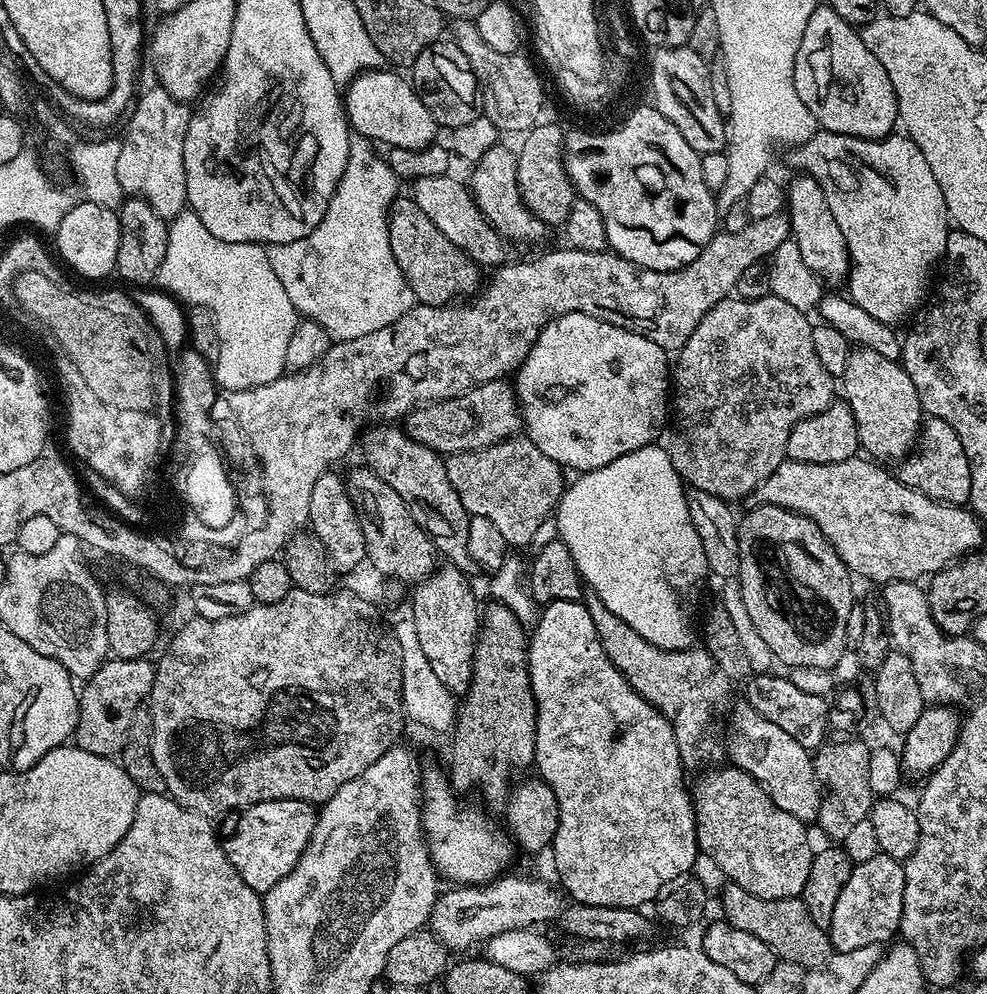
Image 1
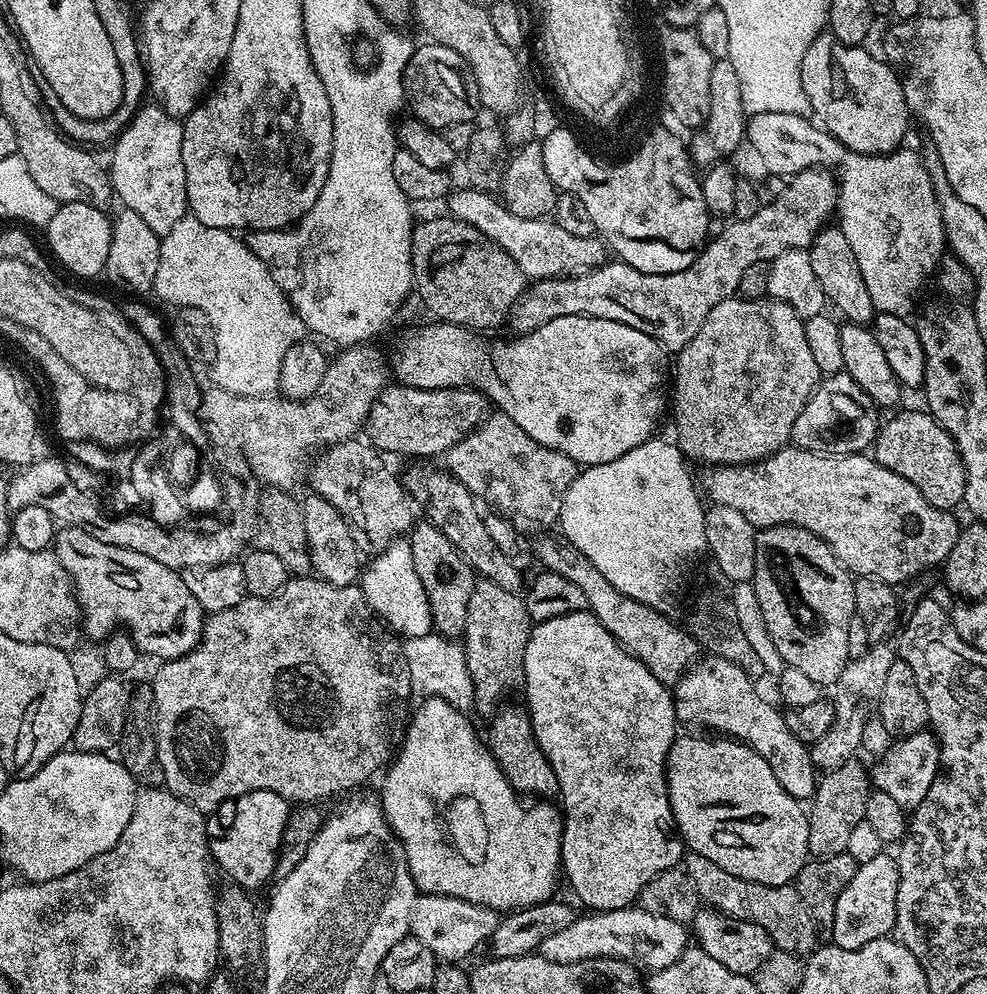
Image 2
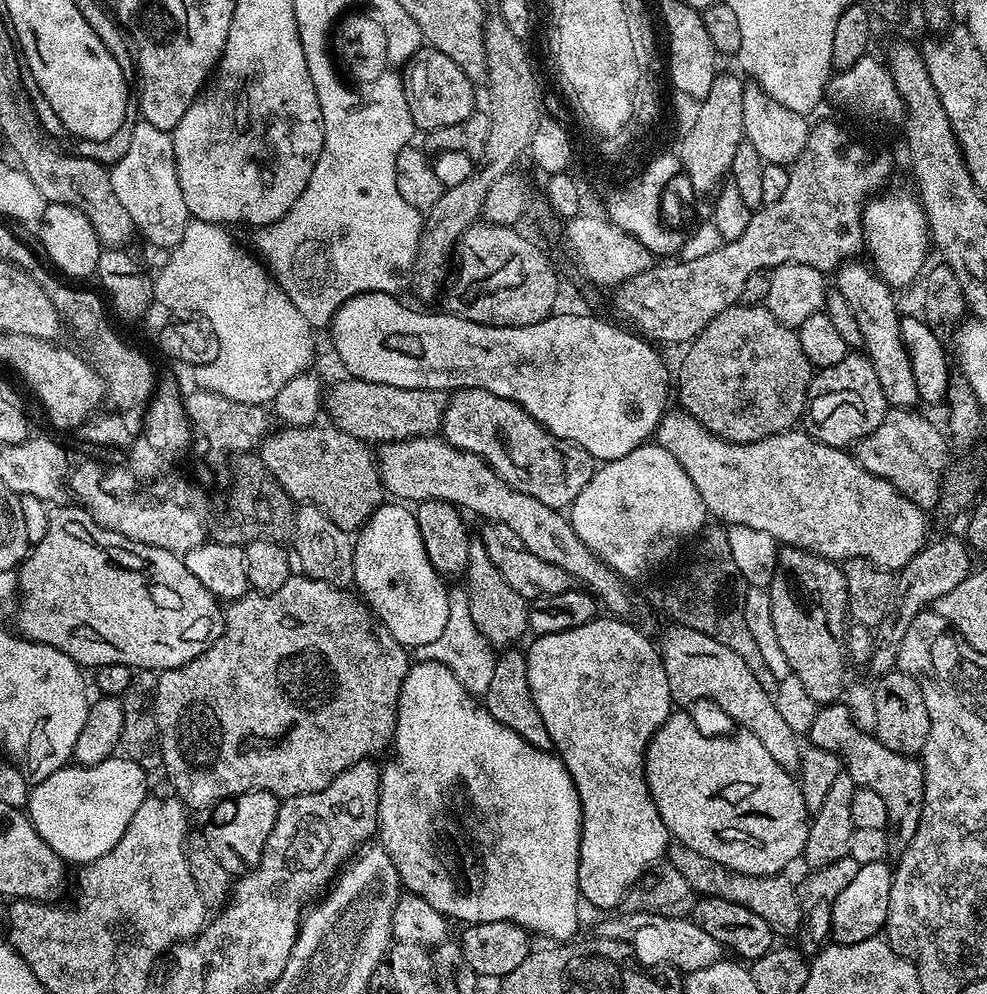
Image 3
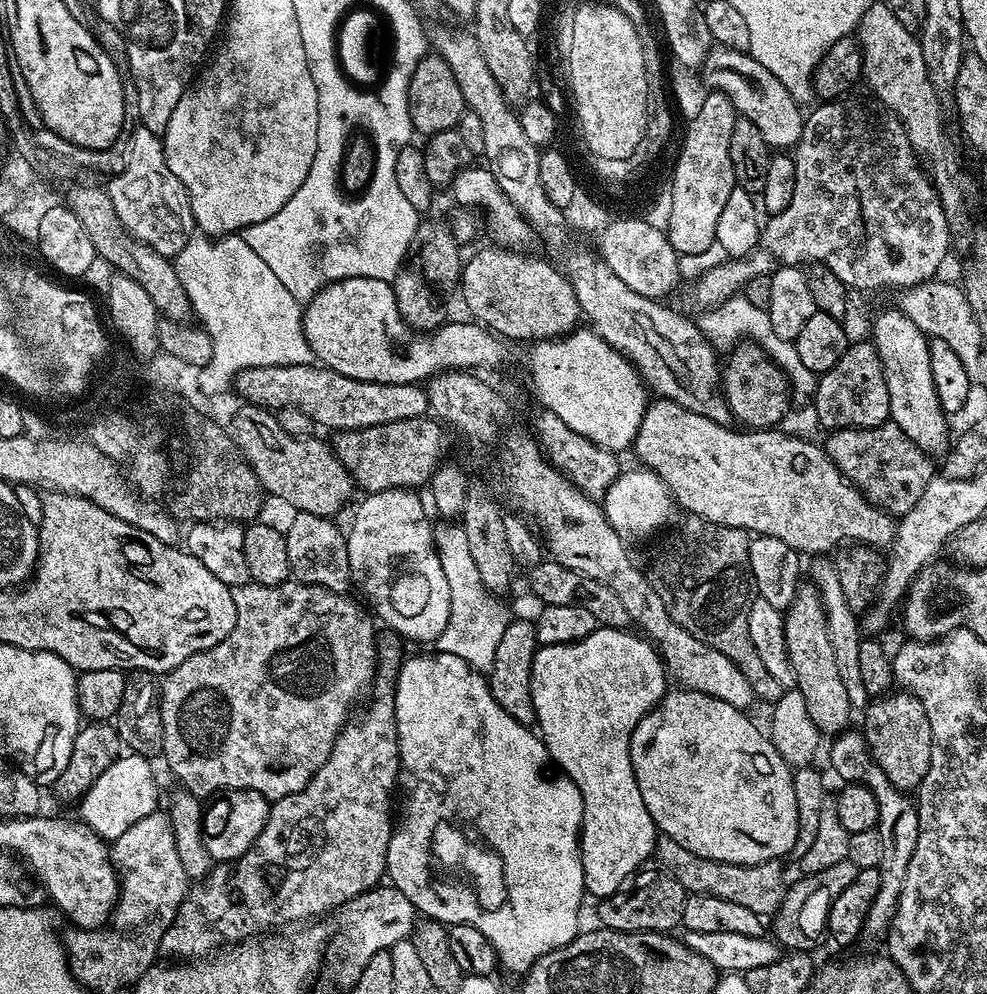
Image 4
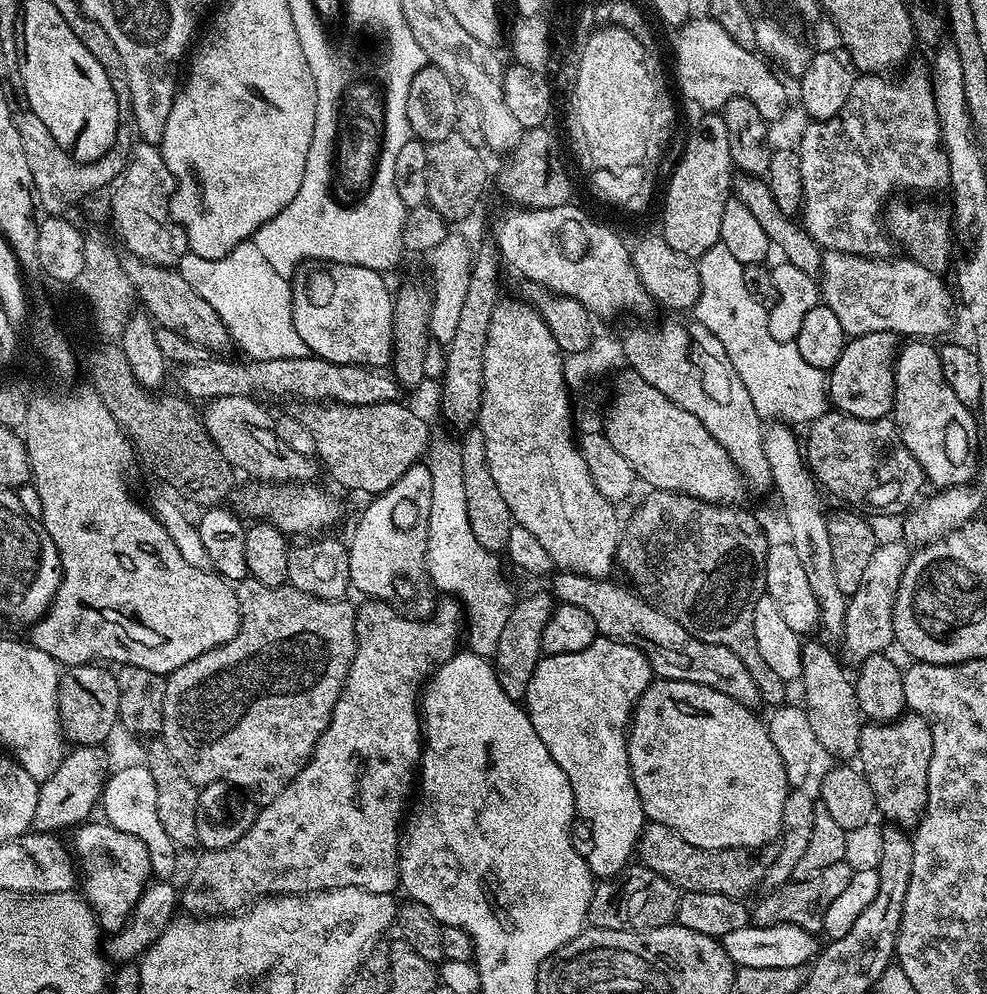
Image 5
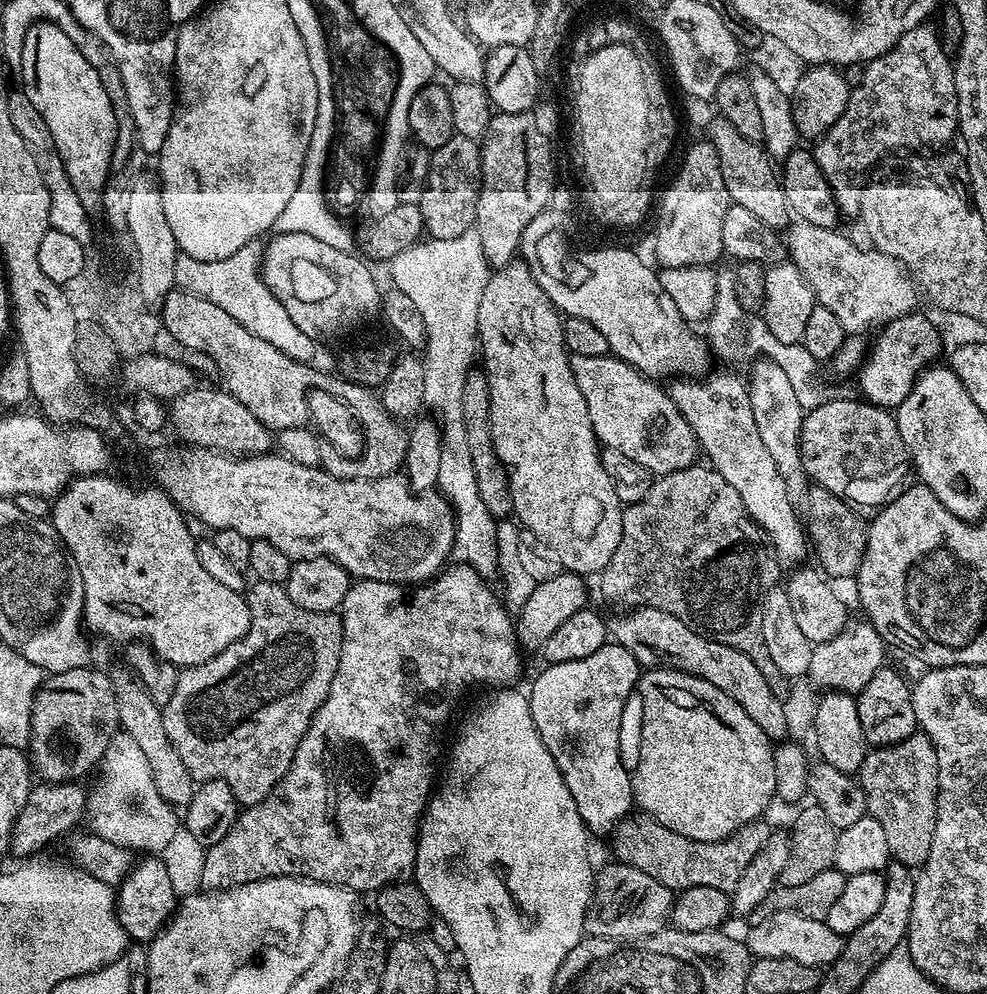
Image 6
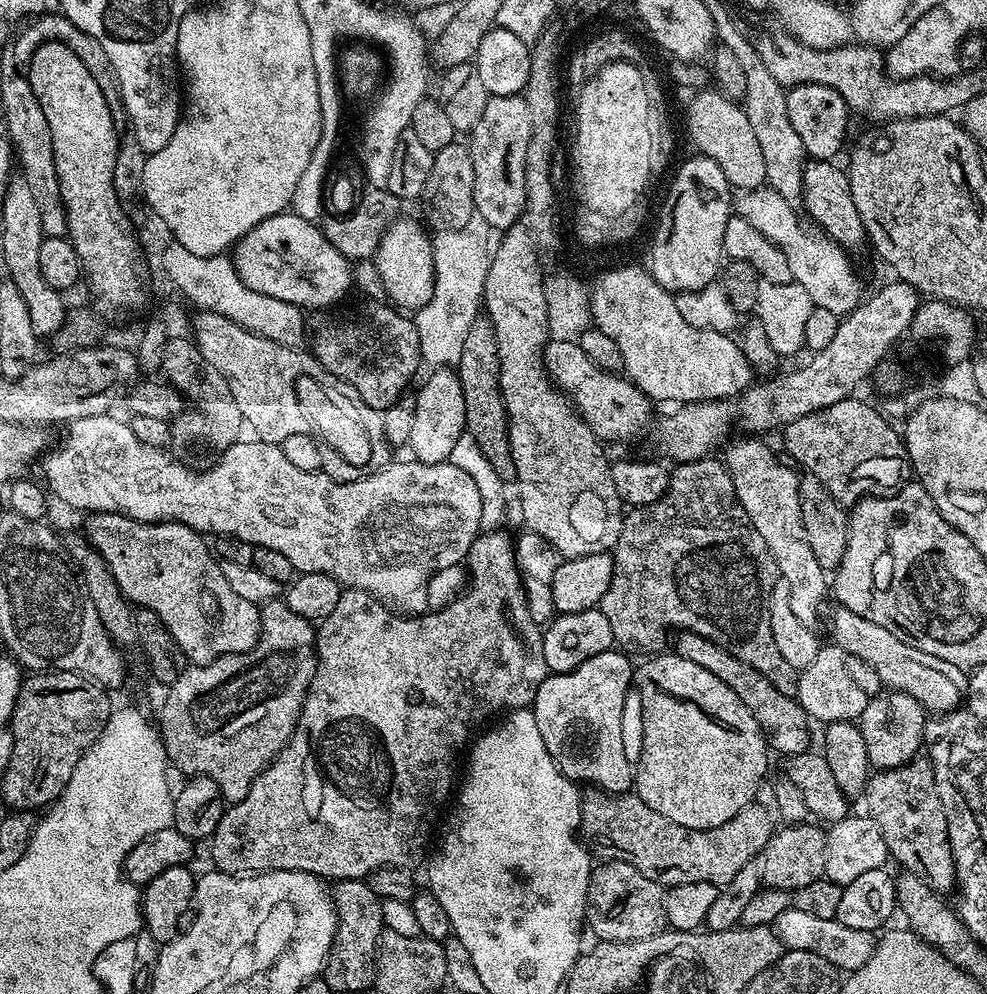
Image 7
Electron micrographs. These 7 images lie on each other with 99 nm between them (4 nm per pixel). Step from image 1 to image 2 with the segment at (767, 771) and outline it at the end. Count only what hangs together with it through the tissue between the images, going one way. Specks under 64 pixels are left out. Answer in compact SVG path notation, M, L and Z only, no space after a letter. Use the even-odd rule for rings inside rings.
M711 654L697 659L691 669L674 685L676 718L681 725L701 724L716 732L725 732L725 737L748 744L774 770L774 778L782 782L782 790L801 802L811 801L816 793L818 770L812 765L809 745L803 744L791 732L784 721L784 712L776 709L768 700L760 697L757 685L742 670L721 656Z

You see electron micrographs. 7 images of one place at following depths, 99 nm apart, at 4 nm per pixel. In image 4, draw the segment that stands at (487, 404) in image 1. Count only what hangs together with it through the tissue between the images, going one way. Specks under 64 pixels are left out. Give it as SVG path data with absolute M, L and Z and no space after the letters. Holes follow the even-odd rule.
M315 363L302 366L272 366L262 368L247 368L235 381L234 391L241 401L257 408L279 410L293 408L302 410L312 419L313 425L332 428L336 432L354 432L370 426L382 426L390 422L401 422L403 419L414 419L428 416L428 393L420 384L383 384L368 382L358 378L346 378L346 374L338 374L334 370Z

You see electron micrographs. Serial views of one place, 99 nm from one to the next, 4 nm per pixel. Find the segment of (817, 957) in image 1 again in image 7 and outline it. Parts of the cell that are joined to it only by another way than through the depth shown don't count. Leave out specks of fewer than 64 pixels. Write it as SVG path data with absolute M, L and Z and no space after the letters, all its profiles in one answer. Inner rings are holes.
M588 790L580 802L580 832L598 847L614 850L619 860L639 868L655 884L710 882L723 886L742 866L753 863L772 837L774 816L769 809L768 812L760 802L753 802L738 810L728 822L722 822L722 826L690 830L678 826L678 822L670 822L670 818L662 818L662 814L654 814L654 810L631 791Z

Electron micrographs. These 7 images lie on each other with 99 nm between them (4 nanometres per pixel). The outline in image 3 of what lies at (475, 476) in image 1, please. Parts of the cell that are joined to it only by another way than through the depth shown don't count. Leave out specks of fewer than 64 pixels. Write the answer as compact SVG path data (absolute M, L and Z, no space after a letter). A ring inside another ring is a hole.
M461 388L453 391L448 396L448 407L444 413L444 423L442 425L442 436L454 447L462 452L476 454L478 458L482 458L491 466L502 479L507 482L514 491L521 491L522 494L536 498L540 502L544 502L546 506L559 510L567 509L578 498L578 494L582 494L582 486L586 486L586 482L590 482L590 478L596 473L598 462L589 452L582 446L571 444L569 440L560 440L554 434L550 434L542 427L530 414L526 414L526 410L522 410L514 402L510 402L506 398L498 398L498 394L490 394L490 390L478 390L477 388Z

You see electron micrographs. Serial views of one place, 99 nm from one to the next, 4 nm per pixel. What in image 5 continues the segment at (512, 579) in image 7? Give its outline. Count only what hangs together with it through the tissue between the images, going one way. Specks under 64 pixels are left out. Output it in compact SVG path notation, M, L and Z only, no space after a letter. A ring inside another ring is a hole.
M444 598L437 603L433 613L427 620L413 620L397 610L391 604L382 600L365 599L356 610L356 653L354 662L350 666L350 674L344 683L342 694L334 706L332 721L326 726L322 738L314 746L312 756L306 762L303 770L294 777L290 783L279 792L277 796L267 801L265 808L257 811L254 822L238 842L225 848L214 848L201 851L196 860L196 869L188 880L184 892L179 893L178 904L189 916L197 918L211 918L213 916L226 916L247 909L261 898L269 896L304 896L307 892L329 892L332 888L361 888L367 892L386 892L389 894L397 891L400 882L400 850L402 843L402 824L400 819L404 816L404 807L408 804L408 795L413 795L414 785L418 780L420 767L420 754L422 751L422 721L418 711L418 701L422 689L429 676L445 664L451 656L458 651L456 639L462 636L462 608L455 599Z

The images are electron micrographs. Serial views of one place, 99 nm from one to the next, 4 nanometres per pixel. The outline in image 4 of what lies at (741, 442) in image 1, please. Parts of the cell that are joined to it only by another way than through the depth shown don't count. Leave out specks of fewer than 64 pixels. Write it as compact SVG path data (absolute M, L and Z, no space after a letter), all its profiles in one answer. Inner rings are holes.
M748 342L741 343L735 350L729 351L726 357L728 361L723 361L722 364L722 391L731 419L741 420L744 423L741 425L748 430L775 429L779 425L776 423L787 414L788 400L790 401L789 380L783 369L774 360L769 359L759 347Z

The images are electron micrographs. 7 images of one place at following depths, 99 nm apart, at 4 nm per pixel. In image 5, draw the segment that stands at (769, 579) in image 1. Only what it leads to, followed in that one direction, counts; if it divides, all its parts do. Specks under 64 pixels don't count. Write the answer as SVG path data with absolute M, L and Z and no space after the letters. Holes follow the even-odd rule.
M805 639L800 645L800 653L805 688L802 707L808 713L810 726L814 726L814 738L819 751L837 756L835 759L840 762L851 761L860 750L862 727L856 685L850 676L844 673L844 668L840 665L841 657L836 657L826 645L819 644L816 640Z

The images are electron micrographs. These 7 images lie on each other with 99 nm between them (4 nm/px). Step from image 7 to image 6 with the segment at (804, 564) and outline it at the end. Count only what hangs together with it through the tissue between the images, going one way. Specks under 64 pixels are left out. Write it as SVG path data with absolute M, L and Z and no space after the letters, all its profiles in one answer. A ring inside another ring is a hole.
M714 372L701 380L673 379L666 388L668 397L674 406L678 406L682 418L686 418L690 430L696 435L699 451L708 455L707 463L718 474L722 474L722 478L726 478L734 490L738 490L742 506L746 506L749 518L764 531L772 551L776 553L776 559L784 566L799 565L803 561L800 559L809 555L810 544L797 509L796 512L792 509L793 497L788 494L786 483L778 474L758 434L747 383L728 372Z

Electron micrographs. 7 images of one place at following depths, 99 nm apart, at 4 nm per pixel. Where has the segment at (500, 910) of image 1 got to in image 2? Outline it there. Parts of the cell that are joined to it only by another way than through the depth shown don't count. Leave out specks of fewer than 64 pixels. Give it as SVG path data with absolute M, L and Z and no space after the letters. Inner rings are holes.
M420 894L412 911L411 935L416 936L436 955L440 962L464 962L480 943L489 941L500 925L501 917L494 908L466 902L462 898L442 894Z

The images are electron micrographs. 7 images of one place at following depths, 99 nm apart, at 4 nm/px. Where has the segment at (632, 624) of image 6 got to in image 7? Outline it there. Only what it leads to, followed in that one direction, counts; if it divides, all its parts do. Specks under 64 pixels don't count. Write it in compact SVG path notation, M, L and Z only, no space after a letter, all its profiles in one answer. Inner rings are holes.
M683 630L677 631L675 636L675 655L690 658L690 662L695 662L697 666L710 670L710 674L722 678L722 682L726 682L726 686L730 686L730 690L734 690L734 694L742 698L742 706L746 706L746 710L754 714L754 722L758 722L764 739L768 741L768 747L773 753L781 752L781 757L787 758L799 752L809 751L808 724L810 725L810 717L803 711L796 698L779 692L774 685L766 682L766 678L762 678L762 674L758 674L758 670L754 670L754 666L746 666L746 662L722 650L722 646L710 642L710 638Z

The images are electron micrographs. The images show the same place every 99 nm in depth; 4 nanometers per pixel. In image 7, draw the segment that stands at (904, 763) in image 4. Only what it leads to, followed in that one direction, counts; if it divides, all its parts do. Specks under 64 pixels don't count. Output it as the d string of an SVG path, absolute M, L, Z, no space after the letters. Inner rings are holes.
M917 758L897 768L873 771L864 787L862 803L868 807L865 808L867 815L871 816L878 830L882 830L889 857L897 860L903 871L912 872L926 881L937 894L945 894L957 887L946 814L936 789L931 760Z

